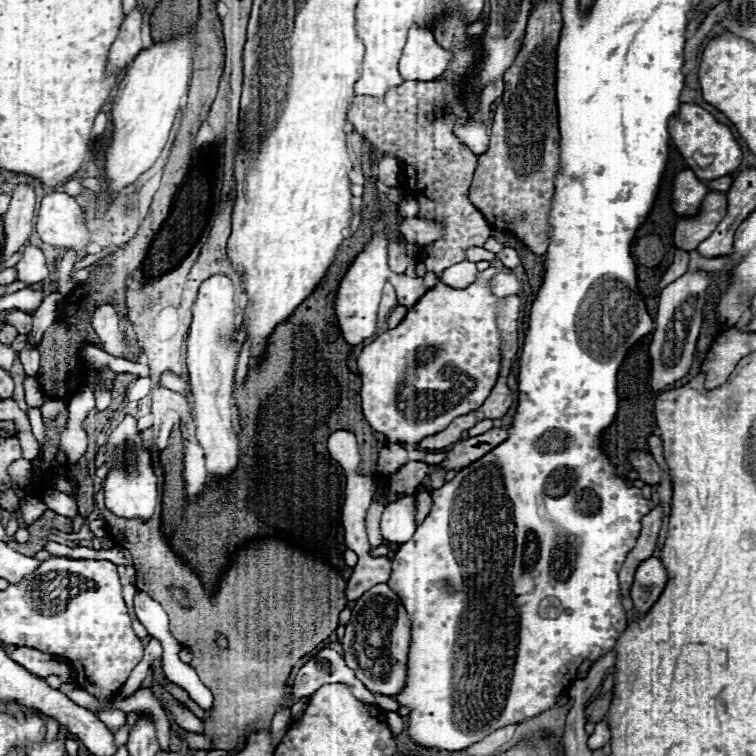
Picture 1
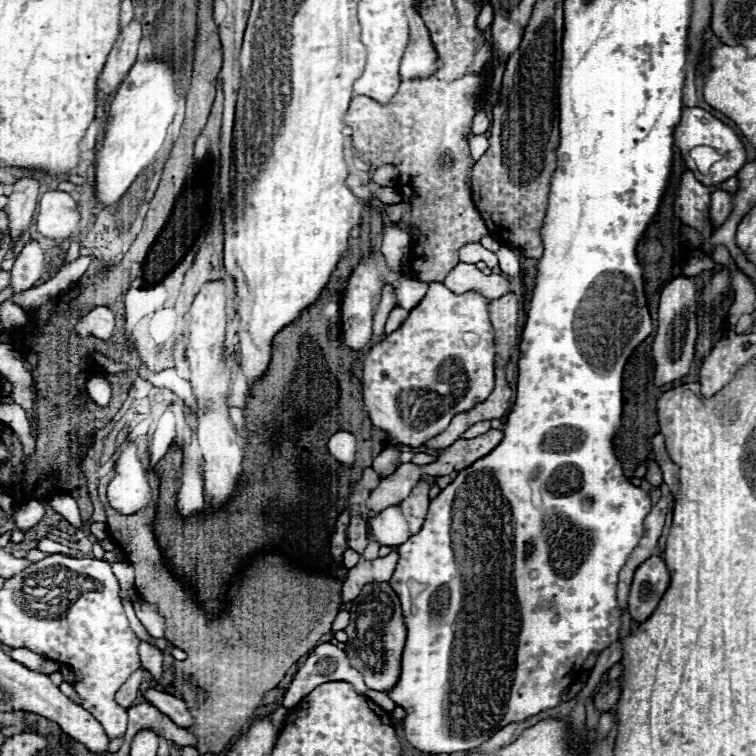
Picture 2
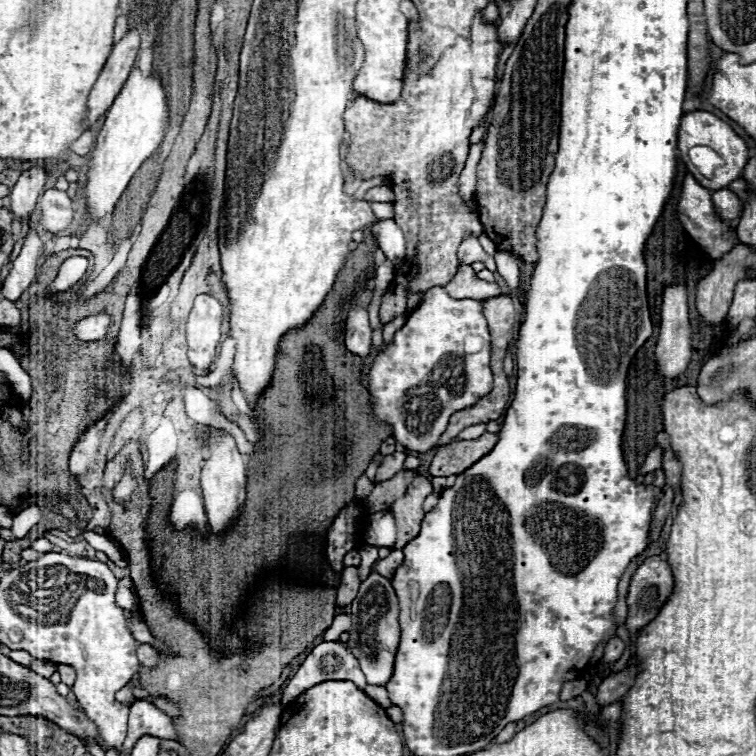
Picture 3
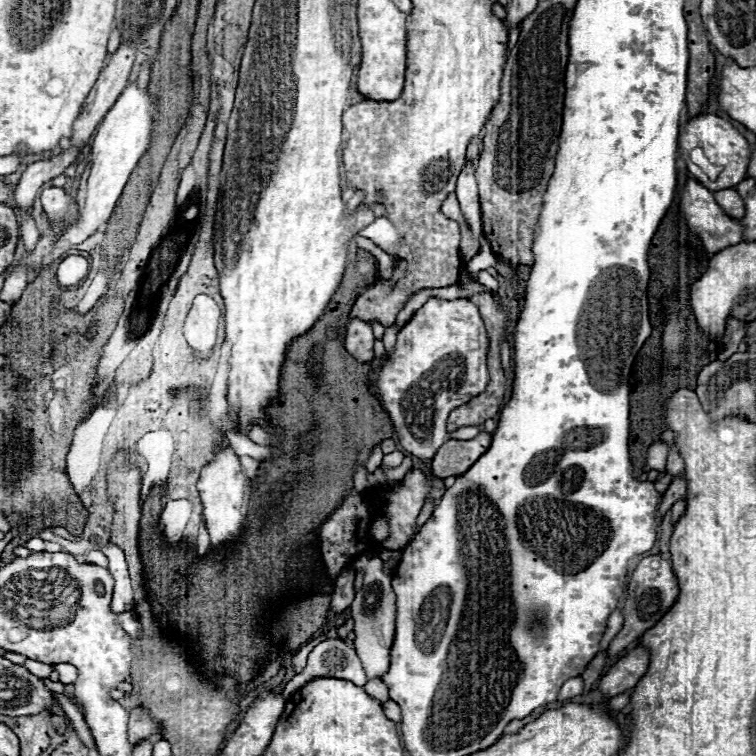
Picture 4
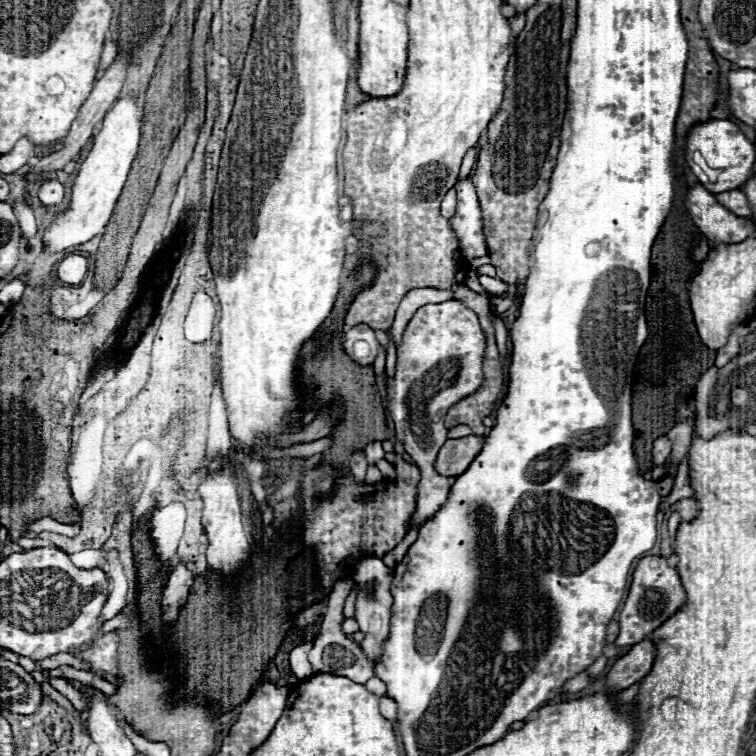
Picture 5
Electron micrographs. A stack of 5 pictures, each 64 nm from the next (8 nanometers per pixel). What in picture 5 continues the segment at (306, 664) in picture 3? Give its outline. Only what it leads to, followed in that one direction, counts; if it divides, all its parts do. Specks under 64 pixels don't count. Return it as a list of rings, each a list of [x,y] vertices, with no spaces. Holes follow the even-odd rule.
[[[342,578],[336,582],[332,594],[330,594],[330,600],[328,600],[328,608],[326,608],[326,614],[322,616],[322,626],[320,626],[320,634],[316,636],[314,640],[314,646],[312,650],[308,652],[308,660],[312,664],[312,670],[314,674],[318,672],[334,672],[338,676],[346,676],[358,684],[364,684],[368,678],[374,676],[374,668],[372,664],[366,660],[366,654],[362,652],[362,648],[356,644],[356,642],[350,642],[350,638],[342,632],[342,606],[344,606],[344,600],[346,596],[350,594],[352,590],[352,578]]]

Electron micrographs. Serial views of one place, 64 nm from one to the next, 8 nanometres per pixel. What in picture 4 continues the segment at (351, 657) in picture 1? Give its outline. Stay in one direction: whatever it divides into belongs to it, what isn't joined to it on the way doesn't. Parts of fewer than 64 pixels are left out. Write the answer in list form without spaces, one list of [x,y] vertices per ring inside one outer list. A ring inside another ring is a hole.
[[[358,558],[354,562],[354,568],[364,574],[362,588],[358,590],[354,602],[352,602],[352,618],[354,618],[354,648],[362,660],[362,666],[368,674],[368,678],[380,678],[388,670],[388,654],[394,640],[394,620],[396,620],[396,596],[390,588],[392,574],[384,570],[384,562],[374,558]]]

